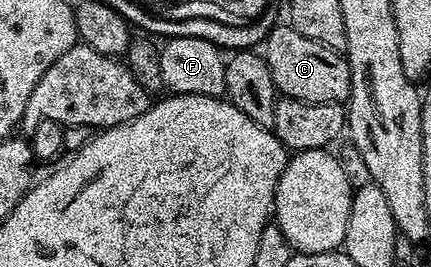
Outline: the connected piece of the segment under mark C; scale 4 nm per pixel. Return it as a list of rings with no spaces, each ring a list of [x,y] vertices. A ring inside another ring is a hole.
[[[277,26],[265,38],[262,55],[270,66],[270,74],[280,96],[302,102],[343,105],[352,94],[352,75],[347,59],[332,48],[322,46],[291,26]]]

